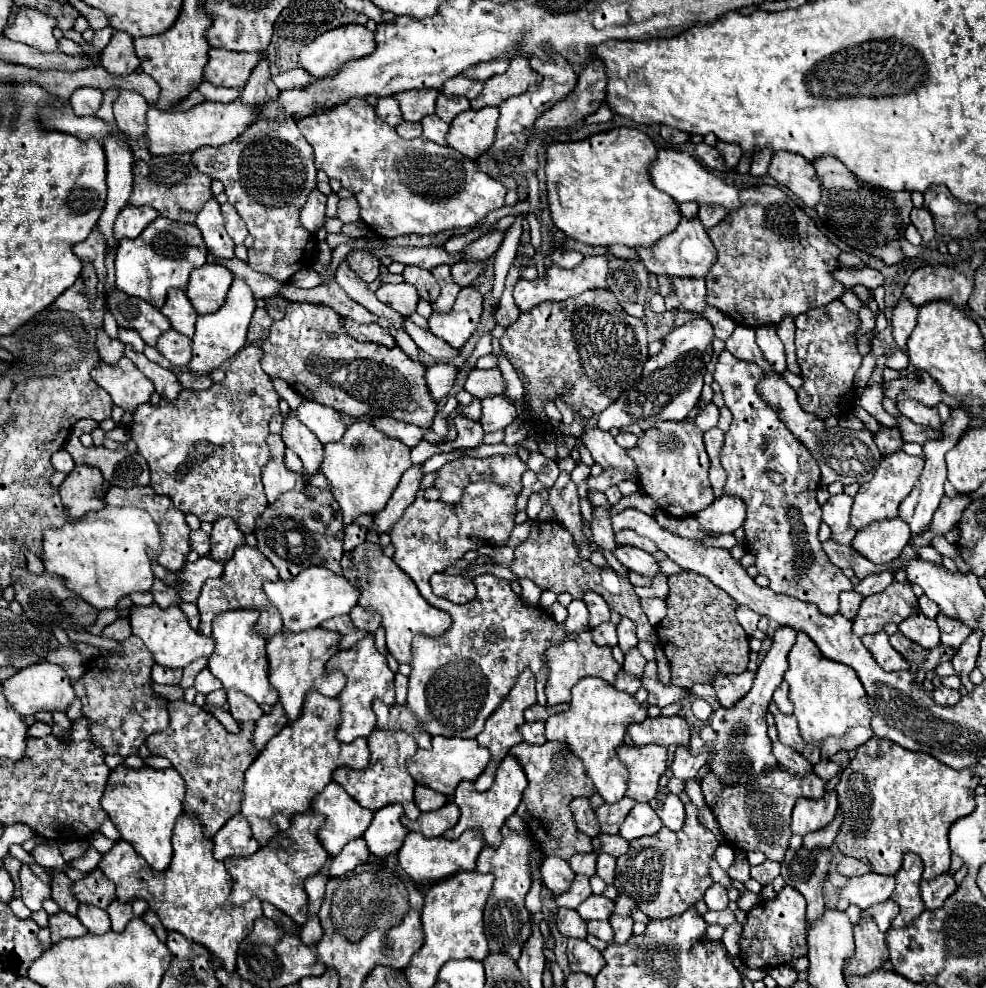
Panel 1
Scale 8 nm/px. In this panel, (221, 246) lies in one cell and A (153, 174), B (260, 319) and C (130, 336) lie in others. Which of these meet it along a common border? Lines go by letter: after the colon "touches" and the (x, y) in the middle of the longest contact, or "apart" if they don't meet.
A: touches (201, 207)
B: apart
C: apart

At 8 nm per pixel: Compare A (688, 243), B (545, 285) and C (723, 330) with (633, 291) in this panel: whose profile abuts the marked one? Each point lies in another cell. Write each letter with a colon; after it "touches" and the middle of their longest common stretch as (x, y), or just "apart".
A: touches (645, 267)
B: touches (607, 272)
C: apart

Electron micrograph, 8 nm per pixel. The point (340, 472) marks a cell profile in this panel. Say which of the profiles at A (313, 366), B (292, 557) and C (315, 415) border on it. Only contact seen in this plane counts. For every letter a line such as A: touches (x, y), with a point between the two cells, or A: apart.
A: touches (364, 418)
B: touches (338, 505)
C: touches (336, 441)

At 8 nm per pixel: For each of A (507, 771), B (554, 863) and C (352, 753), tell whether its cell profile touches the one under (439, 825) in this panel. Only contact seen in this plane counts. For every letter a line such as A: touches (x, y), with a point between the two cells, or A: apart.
A: touches (459, 815)
B: apart
C: apart

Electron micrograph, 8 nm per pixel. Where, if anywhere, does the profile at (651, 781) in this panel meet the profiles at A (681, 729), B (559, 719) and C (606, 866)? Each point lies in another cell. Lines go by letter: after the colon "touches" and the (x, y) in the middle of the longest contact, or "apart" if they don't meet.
A: touches (650, 744)
B: touches (624, 765)
C: apart

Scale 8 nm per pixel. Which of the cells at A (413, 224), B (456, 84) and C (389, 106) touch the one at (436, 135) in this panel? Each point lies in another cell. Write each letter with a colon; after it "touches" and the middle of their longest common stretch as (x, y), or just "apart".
A: touches (433, 141)
B: apart
C: apart

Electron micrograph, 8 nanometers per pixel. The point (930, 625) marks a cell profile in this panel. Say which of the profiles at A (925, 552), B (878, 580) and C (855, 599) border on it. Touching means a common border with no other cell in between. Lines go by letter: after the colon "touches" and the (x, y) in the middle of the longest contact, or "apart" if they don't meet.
A: apart
B: apart
C: apart

